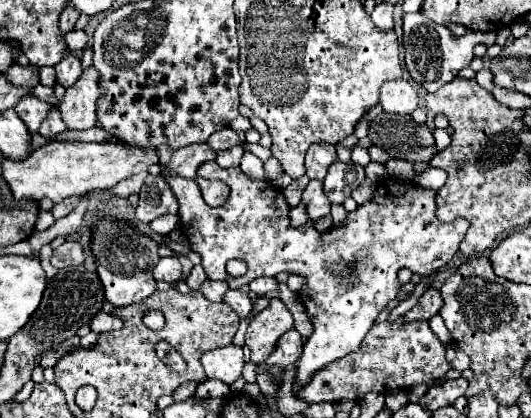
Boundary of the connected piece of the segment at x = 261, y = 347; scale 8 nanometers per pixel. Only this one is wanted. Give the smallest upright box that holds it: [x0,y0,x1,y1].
[246,299,294,365]

